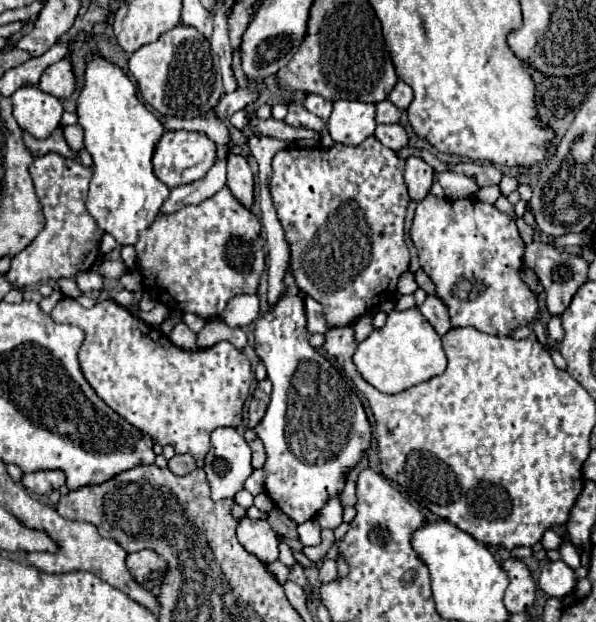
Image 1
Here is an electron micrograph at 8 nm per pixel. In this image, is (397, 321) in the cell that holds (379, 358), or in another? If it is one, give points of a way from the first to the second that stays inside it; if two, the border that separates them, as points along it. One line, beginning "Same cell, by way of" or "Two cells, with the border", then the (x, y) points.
Same cell, by way of (392, 338)

